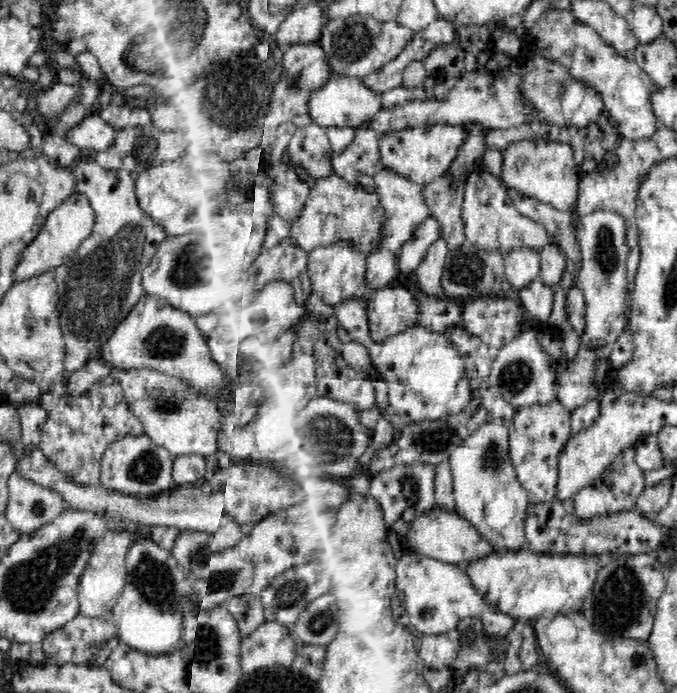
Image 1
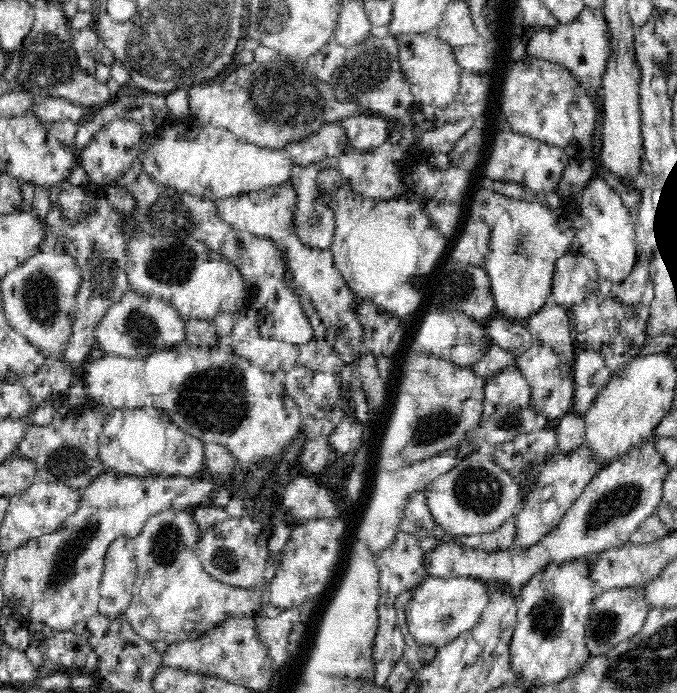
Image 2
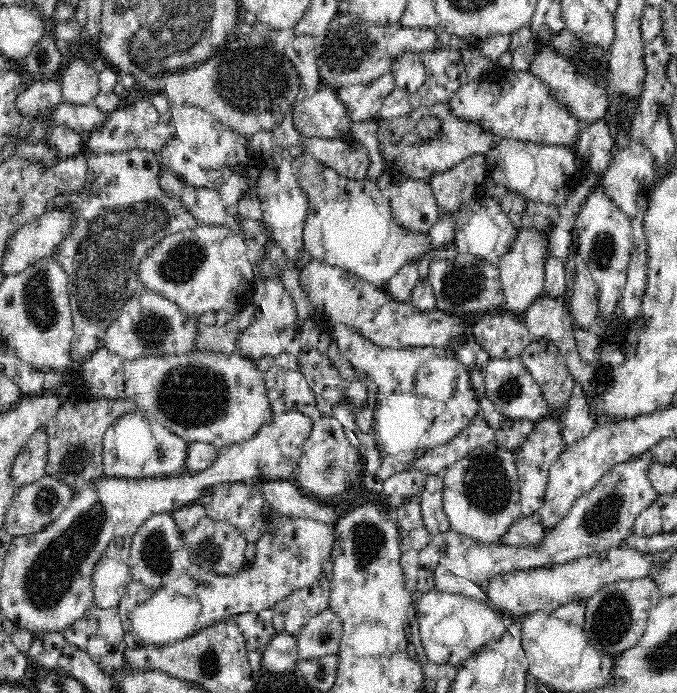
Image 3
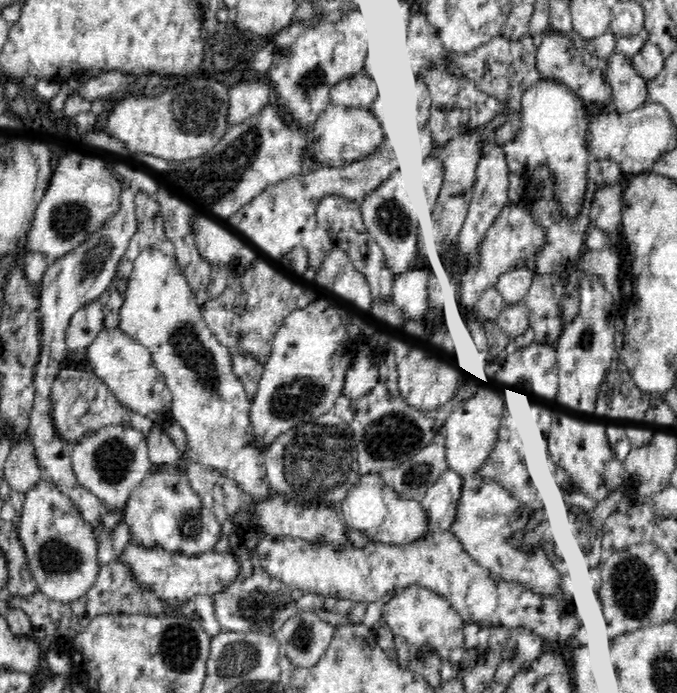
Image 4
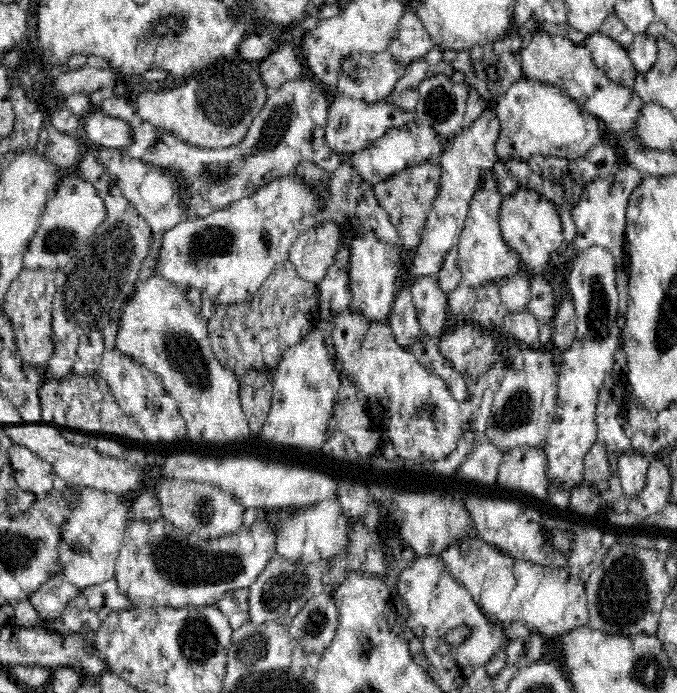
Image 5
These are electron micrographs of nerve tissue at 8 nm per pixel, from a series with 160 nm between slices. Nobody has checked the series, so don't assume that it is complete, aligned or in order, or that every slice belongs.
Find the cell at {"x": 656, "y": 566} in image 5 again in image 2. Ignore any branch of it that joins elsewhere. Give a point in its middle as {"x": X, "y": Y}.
{"x": 620, "y": 614}

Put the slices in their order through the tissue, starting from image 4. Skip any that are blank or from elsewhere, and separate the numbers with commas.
4, 5, 1, 3, 2

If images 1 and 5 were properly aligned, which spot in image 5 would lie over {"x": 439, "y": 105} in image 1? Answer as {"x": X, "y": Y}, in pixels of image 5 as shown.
{"x": 438, "y": 130}

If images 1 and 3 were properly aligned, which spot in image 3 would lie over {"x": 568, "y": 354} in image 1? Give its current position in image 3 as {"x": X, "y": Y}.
{"x": 562, "y": 364}

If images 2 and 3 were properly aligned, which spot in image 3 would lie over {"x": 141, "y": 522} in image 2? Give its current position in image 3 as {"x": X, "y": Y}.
{"x": 137, "y": 522}

